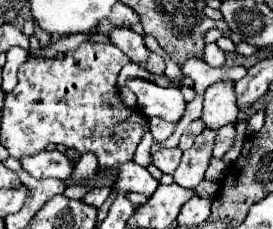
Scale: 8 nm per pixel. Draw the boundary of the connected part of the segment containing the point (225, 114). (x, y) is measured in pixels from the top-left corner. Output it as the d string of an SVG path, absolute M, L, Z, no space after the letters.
M217 81L205 91L201 119L207 127L223 127L227 123L237 121L237 99L235 99L235 83L233 81Z

